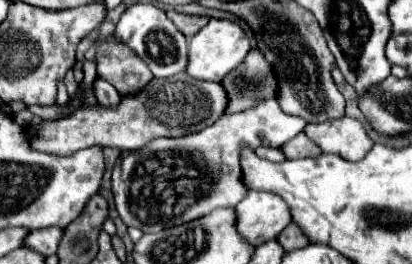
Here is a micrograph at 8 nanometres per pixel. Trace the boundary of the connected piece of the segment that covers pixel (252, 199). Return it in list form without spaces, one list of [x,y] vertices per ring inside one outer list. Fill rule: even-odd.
[[[250,191],[236,207],[236,229],[248,245],[258,247],[270,239],[276,239],[278,233],[290,223],[290,211],[286,203],[264,191]]]

